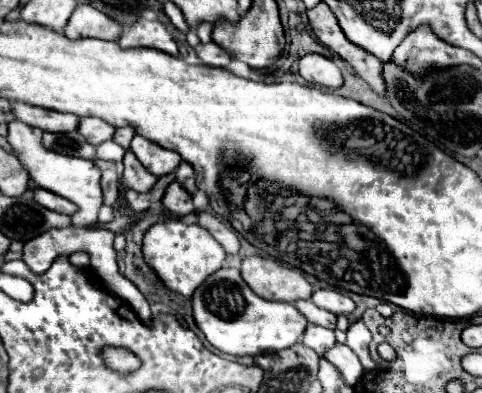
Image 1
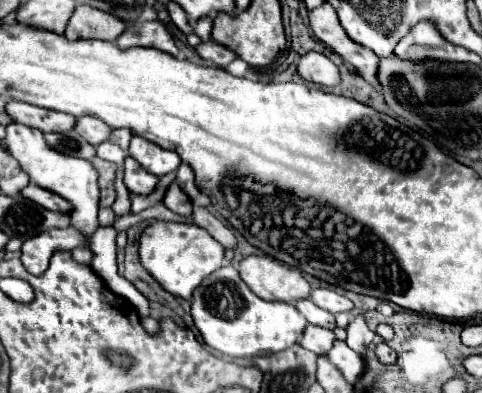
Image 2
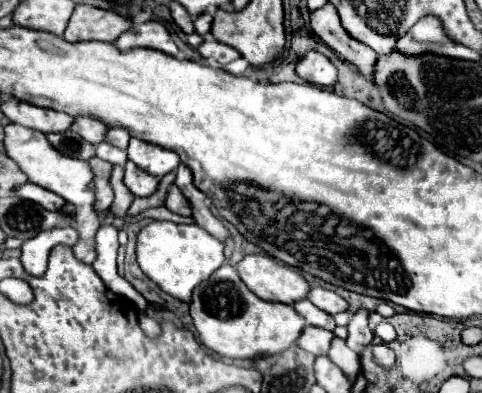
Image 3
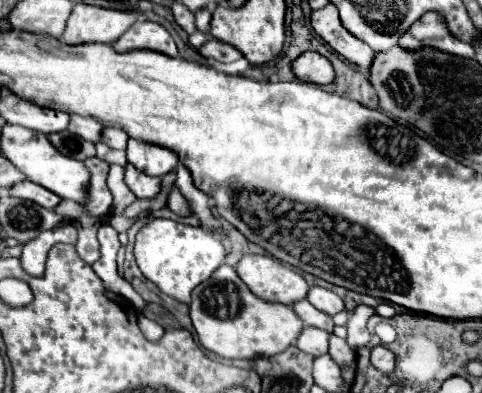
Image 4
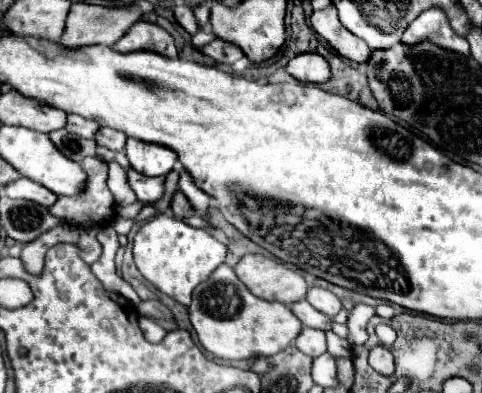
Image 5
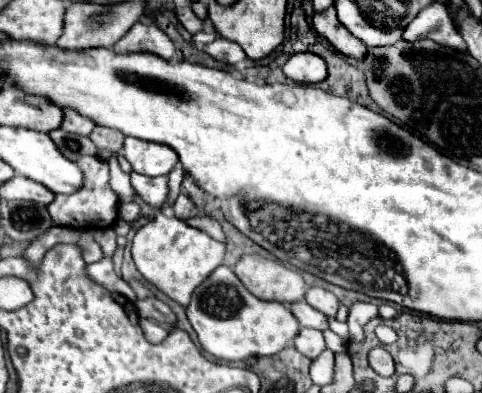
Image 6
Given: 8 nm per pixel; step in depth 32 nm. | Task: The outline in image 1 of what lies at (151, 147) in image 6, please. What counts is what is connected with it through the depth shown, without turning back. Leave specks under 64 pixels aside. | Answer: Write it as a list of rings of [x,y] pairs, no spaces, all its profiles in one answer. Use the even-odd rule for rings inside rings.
[[[134,136],[130,150],[136,154],[136,158],[142,162],[142,166],[152,172],[154,176],[164,176],[170,174],[178,168],[180,164],[180,154],[160,148],[160,144],[144,138],[144,136]]]

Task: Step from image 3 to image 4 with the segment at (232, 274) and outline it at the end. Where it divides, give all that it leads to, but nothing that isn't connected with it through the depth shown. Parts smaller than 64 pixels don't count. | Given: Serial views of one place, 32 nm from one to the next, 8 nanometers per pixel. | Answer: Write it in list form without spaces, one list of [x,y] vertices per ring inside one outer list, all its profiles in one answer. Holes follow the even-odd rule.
[[[220,266],[206,282],[192,292],[190,304],[192,324],[198,332],[200,344],[220,358],[260,358],[274,356],[292,346],[300,336],[304,322],[292,312],[292,306],[280,302],[266,302],[254,296],[240,280],[232,266]]]

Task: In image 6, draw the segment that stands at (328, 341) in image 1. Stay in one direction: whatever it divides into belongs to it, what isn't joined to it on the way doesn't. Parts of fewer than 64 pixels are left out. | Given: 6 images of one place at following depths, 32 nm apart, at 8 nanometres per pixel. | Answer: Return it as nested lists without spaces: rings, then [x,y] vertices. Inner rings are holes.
[[[300,328],[298,336],[294,340],[294,346],[296,346],[298,352],[302,352],[304,356],[308,356],[312,360],[326,350],[322,332],[320,330],[314,330],[314,328]]]

